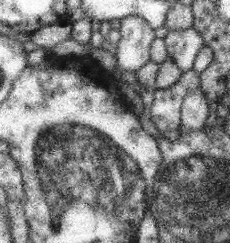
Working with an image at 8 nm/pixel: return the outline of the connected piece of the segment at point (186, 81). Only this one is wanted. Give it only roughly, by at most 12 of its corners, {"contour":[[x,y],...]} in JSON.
{"contour":[[198,73],[153,89],[148,114],[158,132],[179,129],[182,99],[198,89]]}

